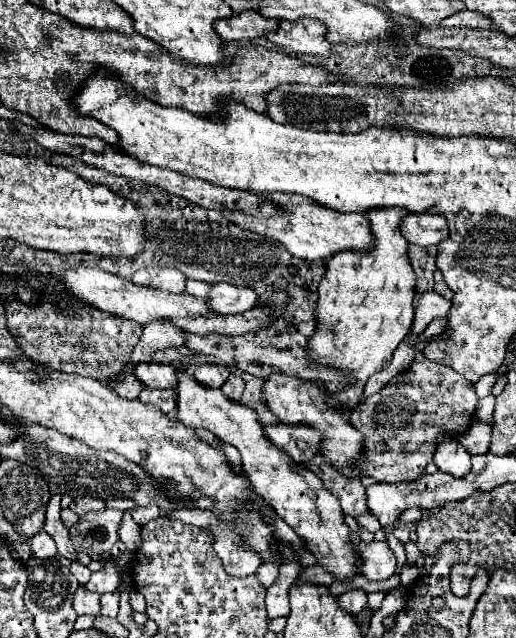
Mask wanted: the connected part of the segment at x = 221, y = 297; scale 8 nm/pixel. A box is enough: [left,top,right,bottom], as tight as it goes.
[208,284,258,314]

